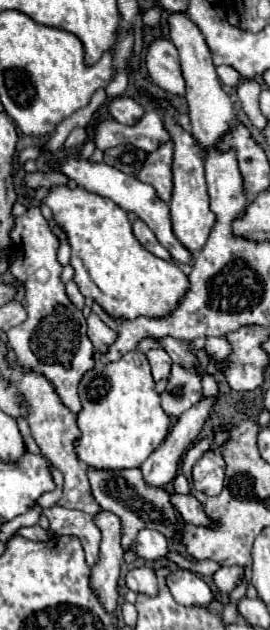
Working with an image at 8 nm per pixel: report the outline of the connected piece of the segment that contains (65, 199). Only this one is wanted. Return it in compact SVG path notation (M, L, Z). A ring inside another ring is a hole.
M53 186L43 202L51 208L53 220L69 236L71 266L75 268L73 280L81 294L97 300L107 314L123 320L139 316L161 318L161 314L169 314L169 310L181 302L181 294L189 290L185 272L173 260L165 262L145 250L131 232L129 214L115 202L109 202L109 198L89 194L89 190L81 190L81 186ZM93 282L101 290L101 296L93 296Z

